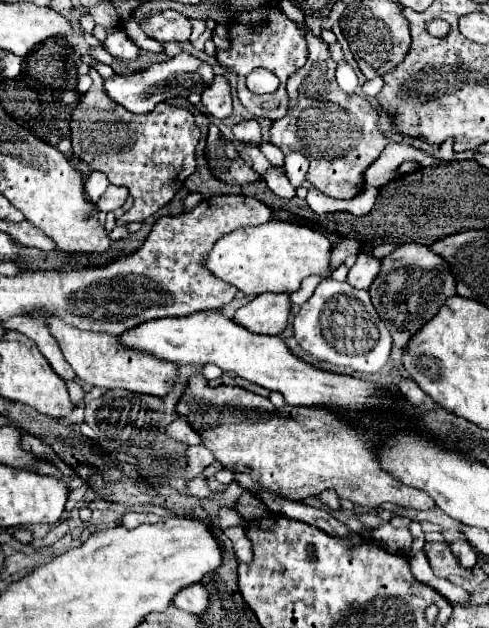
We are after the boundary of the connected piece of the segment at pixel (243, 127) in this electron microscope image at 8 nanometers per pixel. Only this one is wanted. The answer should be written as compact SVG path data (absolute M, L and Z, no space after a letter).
M243 120L239 124L233 124L231 132L233 132L235 140L255 142L255 144L261 142L261 126L259 126L257 120Z

